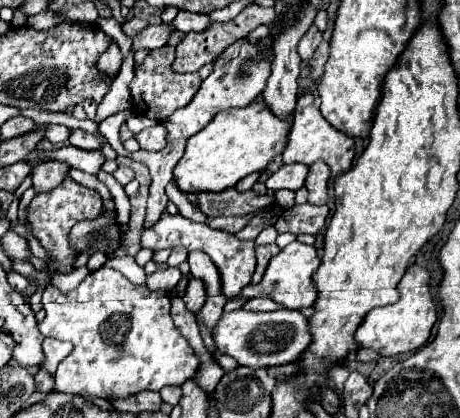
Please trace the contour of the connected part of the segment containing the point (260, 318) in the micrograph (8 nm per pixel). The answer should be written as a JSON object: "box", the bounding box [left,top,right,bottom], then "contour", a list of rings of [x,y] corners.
{"box":[213,308,311,368],"contour":[[[287,308],[275,312],[235,310],[235,312],[223,312],[219,324],[215,326],[213,340],[217,352],[233,356],[241,366],[269,368],[295,362],[299,354],[309,346],[311,334],[307,328],[307,318],[299,310],[287,310]]]}

